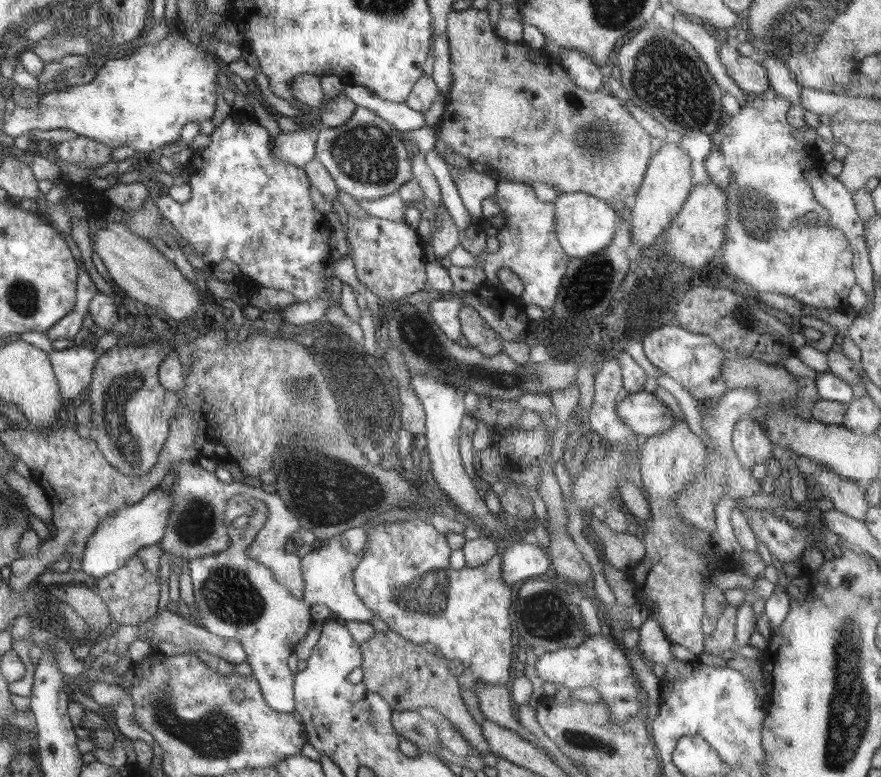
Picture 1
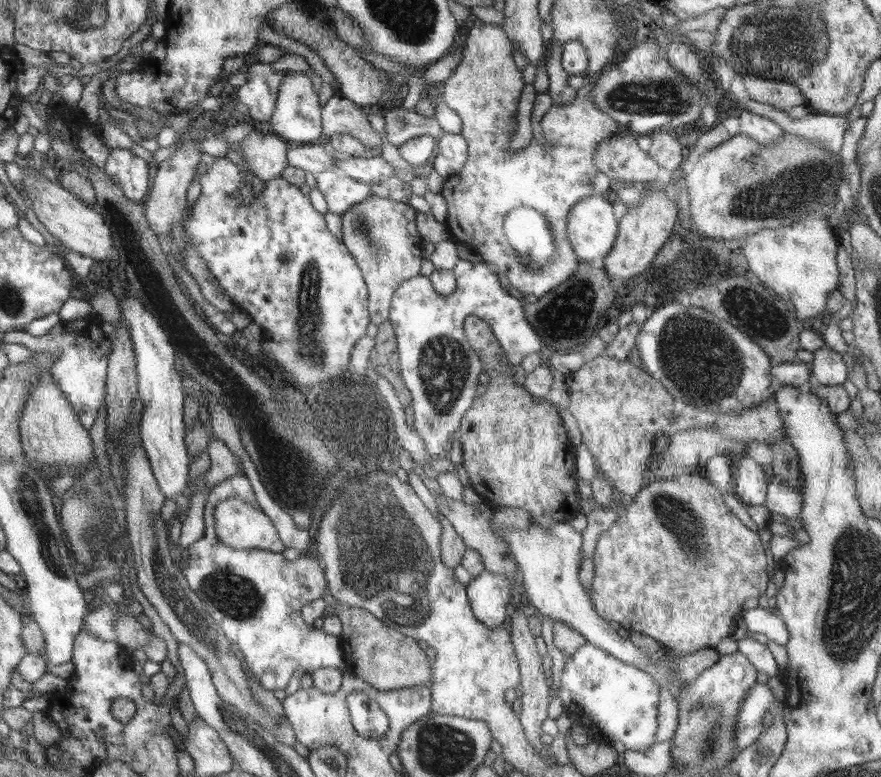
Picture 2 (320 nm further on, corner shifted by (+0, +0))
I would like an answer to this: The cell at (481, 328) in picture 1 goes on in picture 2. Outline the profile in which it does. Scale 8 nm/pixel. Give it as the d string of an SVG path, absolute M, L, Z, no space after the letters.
M470 316L464 327L478 356L489 364L483 395L478 396L473 402L473 407L462 418L461 430L458 432L464 457L462 466L466 469L472 490L479 494L484 503L493 506L493 510L500 506L522 508L531 516L531 524L541 528L549 528L552 524L557 524L557 520L570 521L580 512L580 504L576 496L578 488L574 460L566 458L568 432L560 420L558 410L548 400L536 402L536 398L530 395L524 386L514 383L511 364L507 364L500 343L485 320Z

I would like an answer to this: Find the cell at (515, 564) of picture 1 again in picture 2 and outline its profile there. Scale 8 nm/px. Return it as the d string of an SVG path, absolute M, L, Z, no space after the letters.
M487 570L473 576L468 584L469 602L474 616L489 628L501 626L506 620L506 606L510 604L514 578L505 574L492 574Z

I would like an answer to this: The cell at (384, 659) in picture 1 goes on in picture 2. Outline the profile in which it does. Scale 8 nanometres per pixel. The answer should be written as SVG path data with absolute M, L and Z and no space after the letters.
M338 601L333 614L342 623L342 630L338 637L341 639L341 646L346 653L347 674L352 674L354 677L364 680L364 682L369 683L370 686L376 687L380 691L396 691L404 690L404 688L431 688L432 668L436 667L436 665L430 664L426 651L418 645L418 641L386 626L379 618L376 618L371 612L363 608L348 606Z

